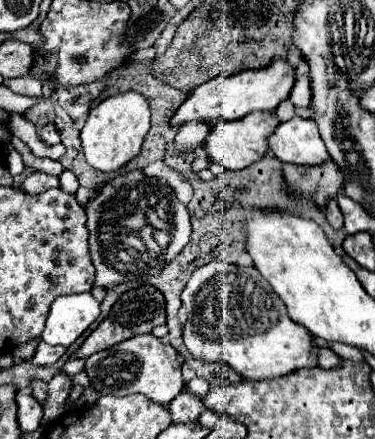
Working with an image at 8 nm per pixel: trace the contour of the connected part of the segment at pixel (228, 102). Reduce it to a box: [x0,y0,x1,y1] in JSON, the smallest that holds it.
[169,59,295,127]

